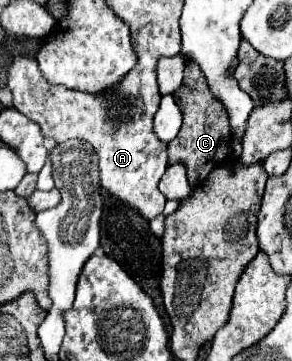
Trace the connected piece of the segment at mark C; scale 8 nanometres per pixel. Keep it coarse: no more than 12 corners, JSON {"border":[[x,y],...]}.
{"border":[[186,63],[174,93],[184,123],[168,143],[198,187],[230,153],[232,135],[204,75]]}

